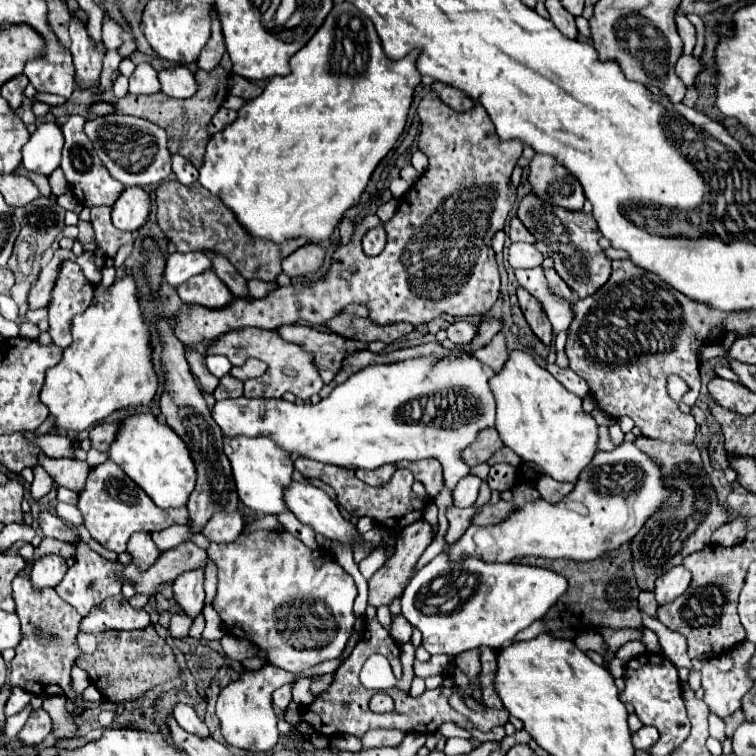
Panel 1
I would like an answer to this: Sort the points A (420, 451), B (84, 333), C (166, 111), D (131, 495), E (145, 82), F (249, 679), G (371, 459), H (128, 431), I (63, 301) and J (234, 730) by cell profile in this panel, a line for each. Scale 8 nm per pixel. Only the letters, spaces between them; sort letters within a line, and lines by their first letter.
A G
B
C
D
E
F J
H
I

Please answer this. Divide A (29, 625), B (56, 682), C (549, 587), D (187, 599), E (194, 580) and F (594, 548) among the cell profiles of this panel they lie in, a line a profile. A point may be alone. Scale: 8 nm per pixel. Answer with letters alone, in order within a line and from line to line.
A B
C
D E
F

